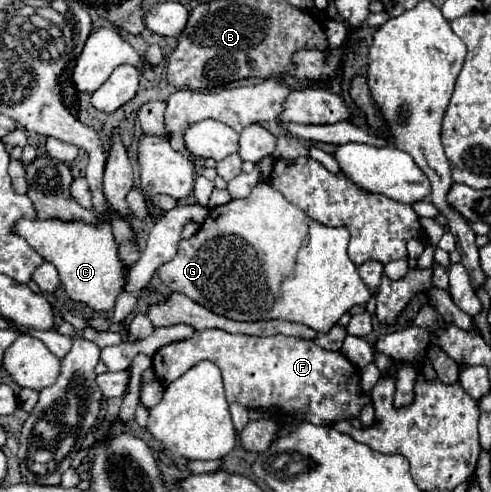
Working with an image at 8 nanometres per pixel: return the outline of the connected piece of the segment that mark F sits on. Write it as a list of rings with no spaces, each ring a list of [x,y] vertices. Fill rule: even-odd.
[[[222,329],[196,331],[190,339],[162,347],[152,359],[152,369],[166,387],[204,359],[220,367],[230,403],[238,401],[250,409],[274,409],[286,415],[286,419],[302,413],[310,423],[334,425],[340,419],[358,417],[370,401],[368,395],[360,395],[360,371],[342,353],[324,351],[314,341],[286,335],[250,337],[232,335]]]

